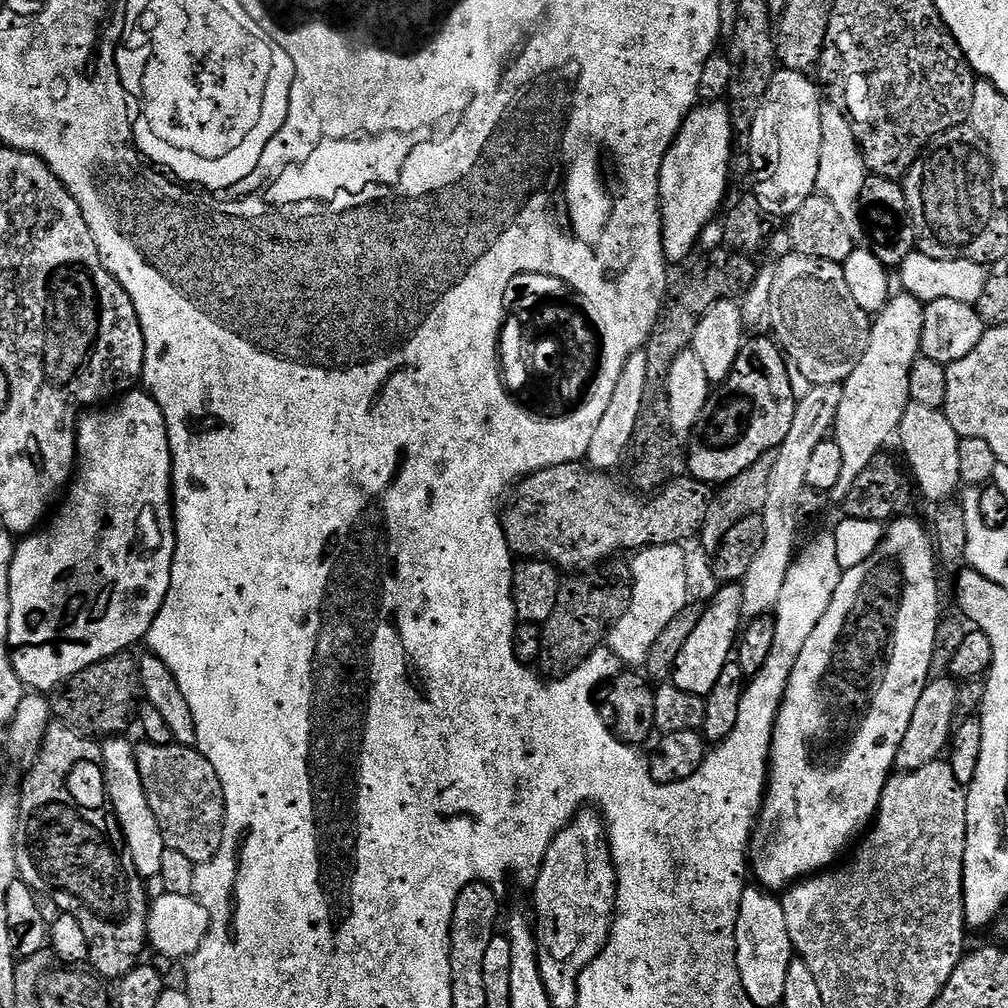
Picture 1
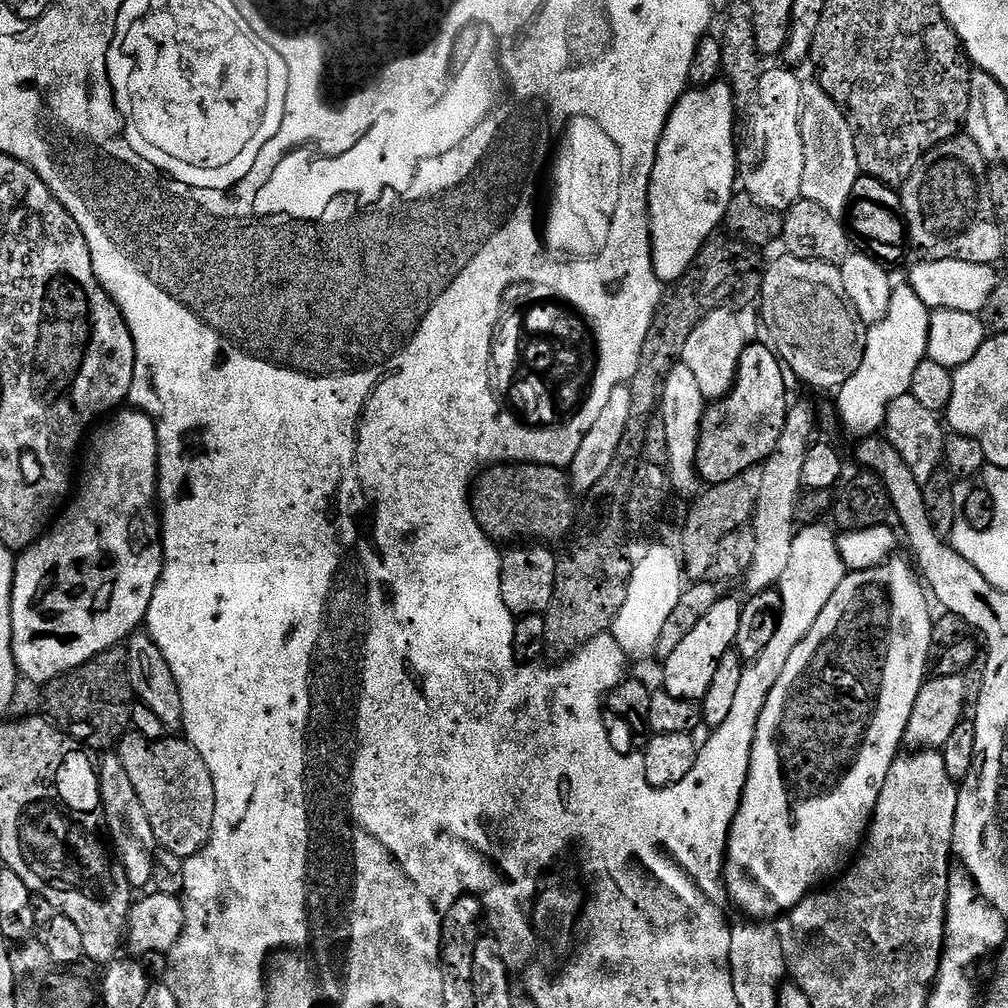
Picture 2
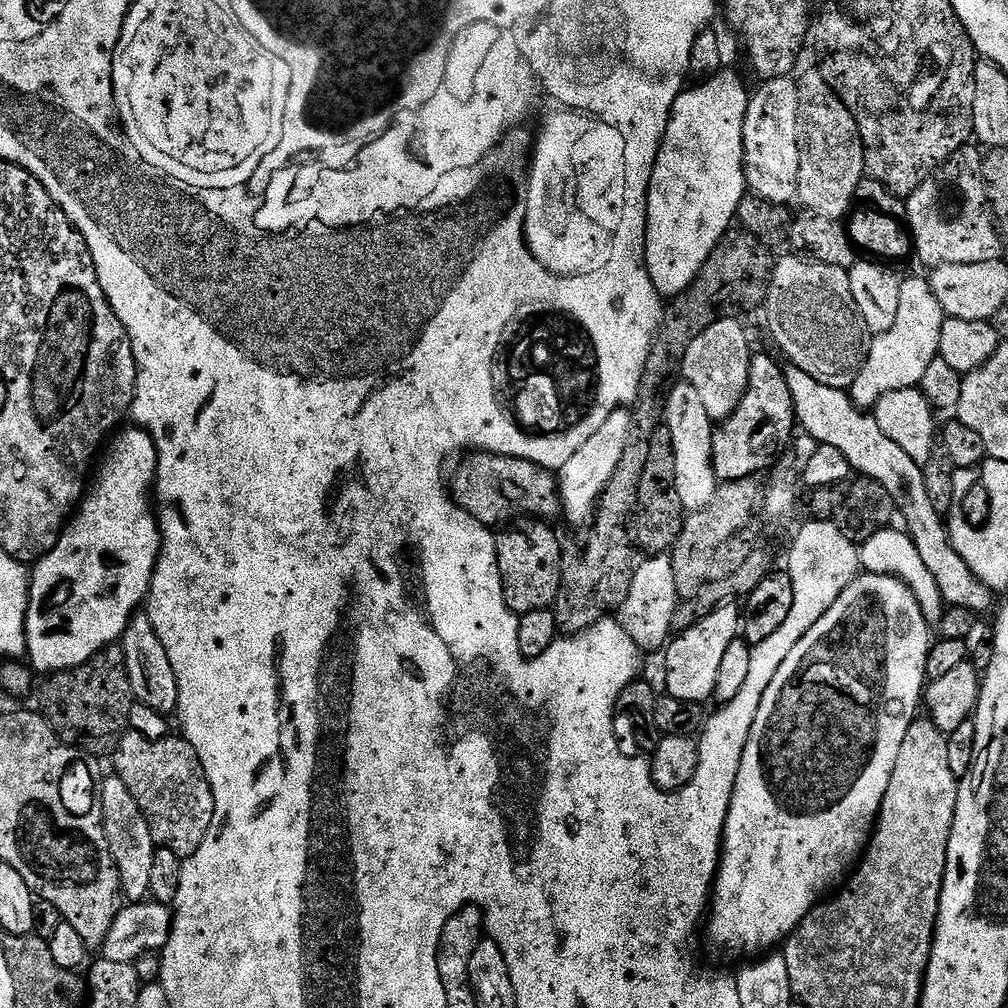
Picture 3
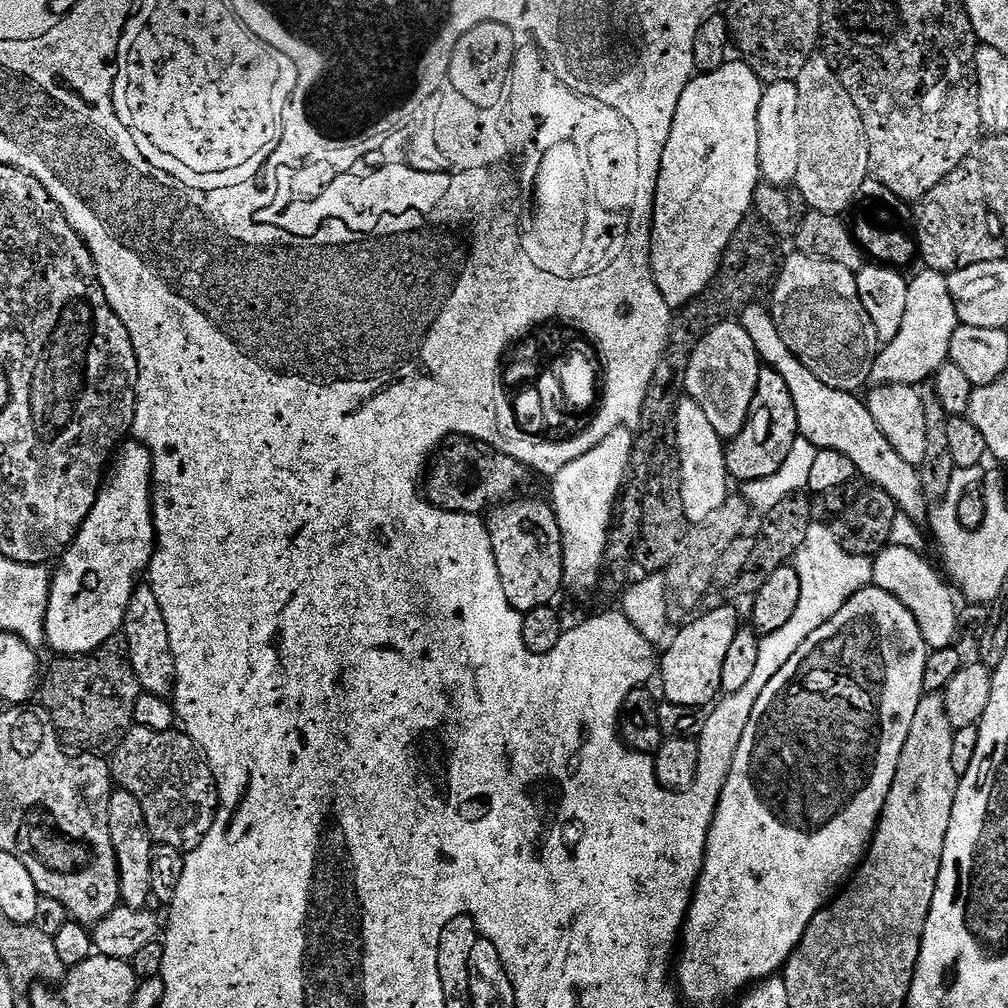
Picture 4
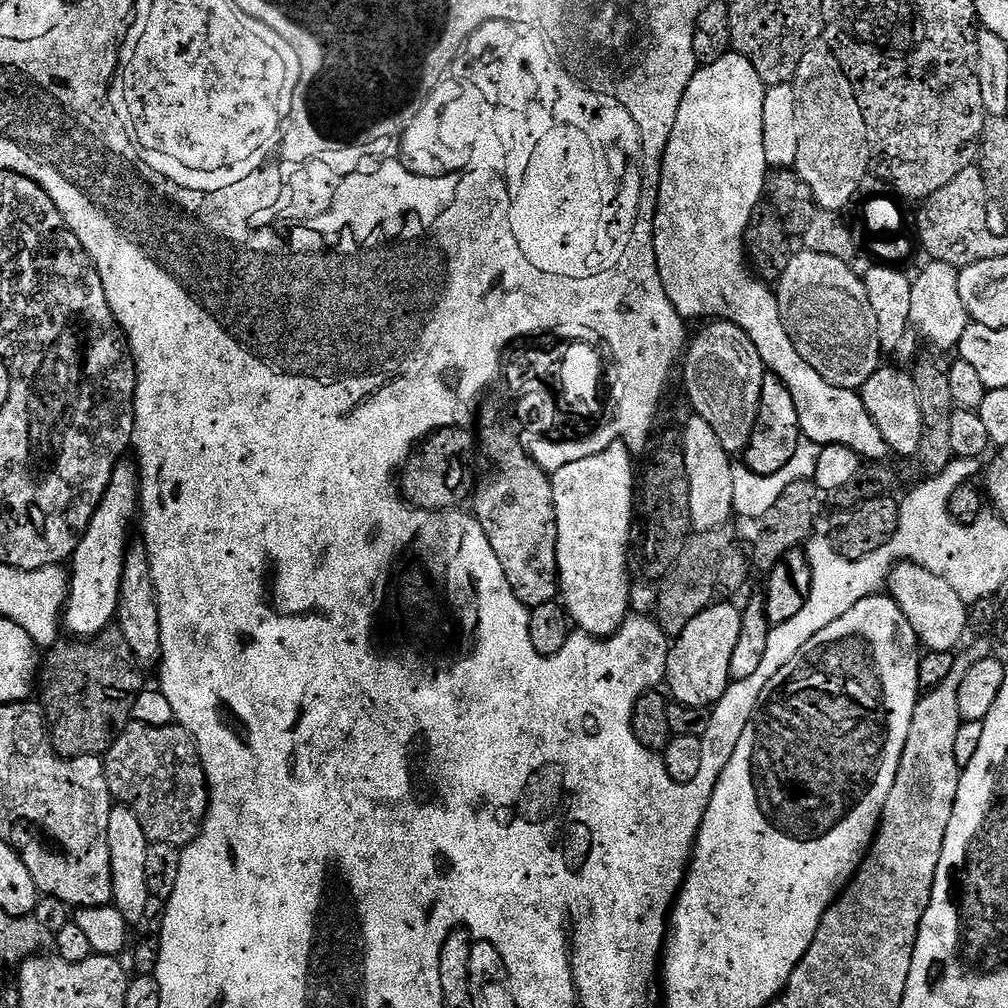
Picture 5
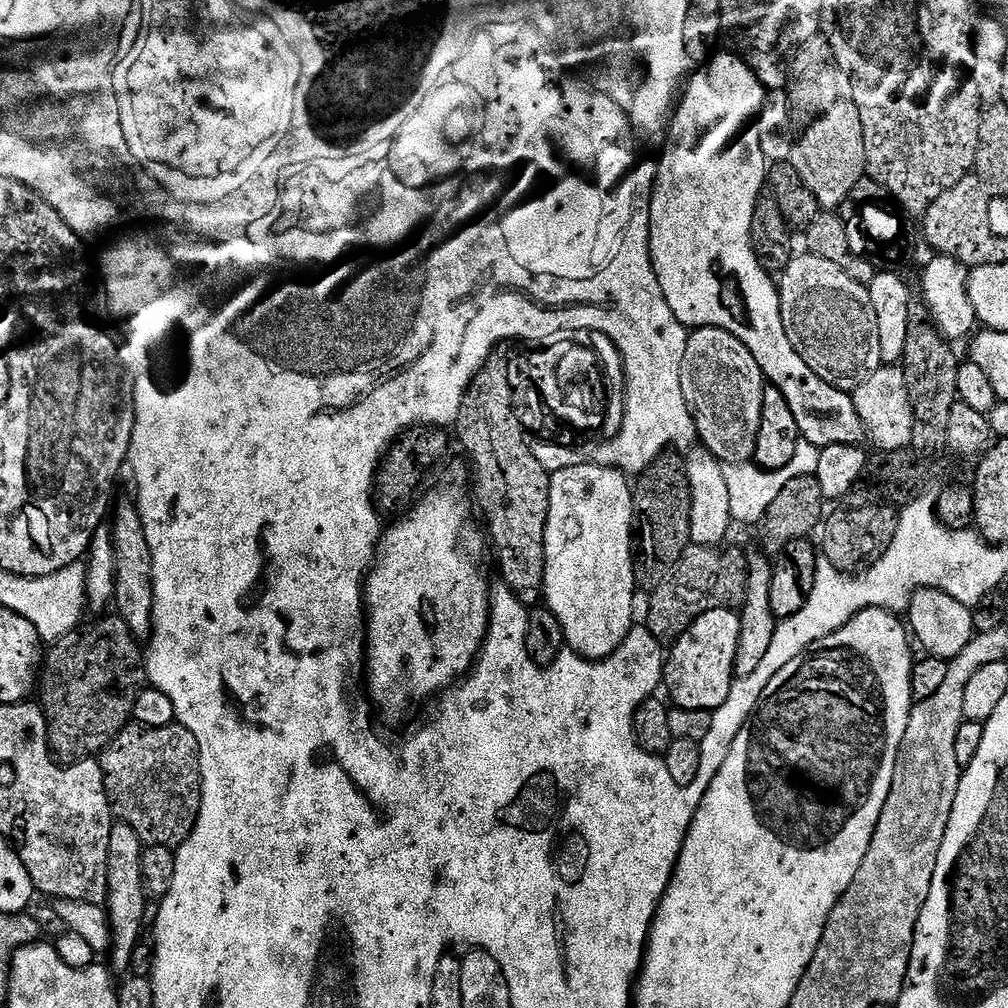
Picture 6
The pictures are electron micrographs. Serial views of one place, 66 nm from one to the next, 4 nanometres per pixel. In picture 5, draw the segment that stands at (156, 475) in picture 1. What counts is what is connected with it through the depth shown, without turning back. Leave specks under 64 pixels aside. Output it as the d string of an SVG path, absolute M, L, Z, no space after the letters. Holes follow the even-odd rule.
M121 462L117 464L110 478L110 486L94 514L90 518L90 526L84 531L84 537L76 553L70 561L70 583L68 585L68 602L62 613L62 624L76 638L91 638L104 631L115 621L116 612L120 609L120 587L122 586L122 566L124 554L128 551L130 537L128 531L132 528L132 519L137 519L140 502L140 486L138 483L138 468L135 463Z

